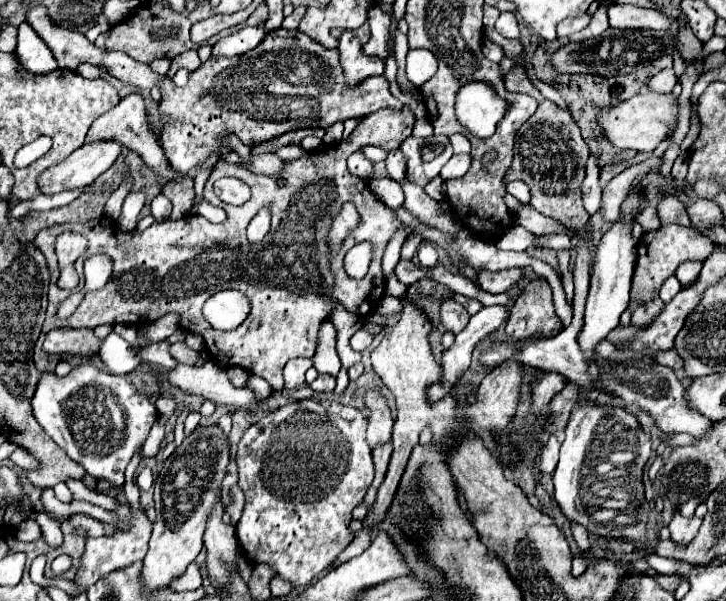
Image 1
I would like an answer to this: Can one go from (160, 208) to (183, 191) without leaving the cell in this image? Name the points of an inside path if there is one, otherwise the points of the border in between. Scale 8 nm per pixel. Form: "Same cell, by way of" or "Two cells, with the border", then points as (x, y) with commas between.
Two cells, with the border (161, 192), (164, 193), (165, 197), (167, 197), (171, 201), (171, 203), (173, 203), (172, 213), (168, 220)

